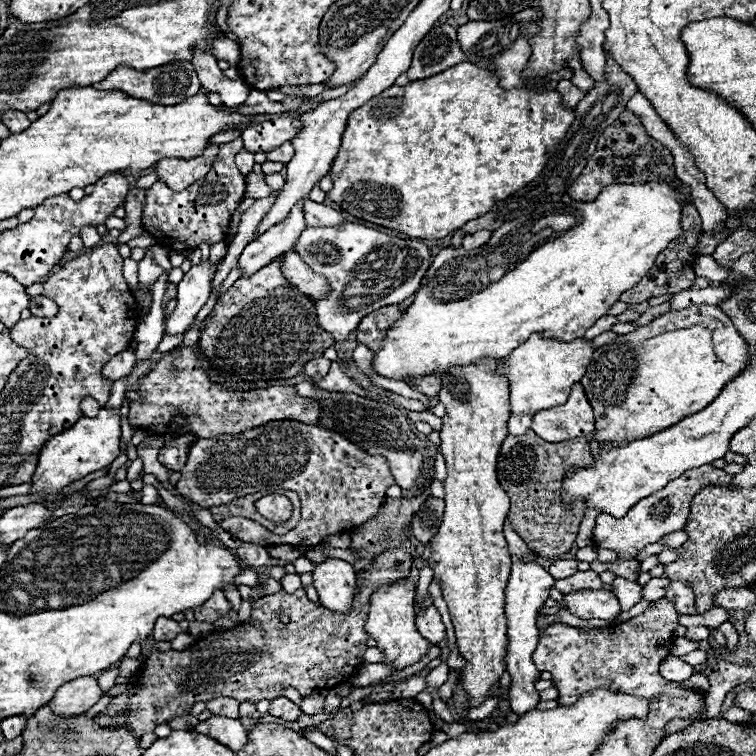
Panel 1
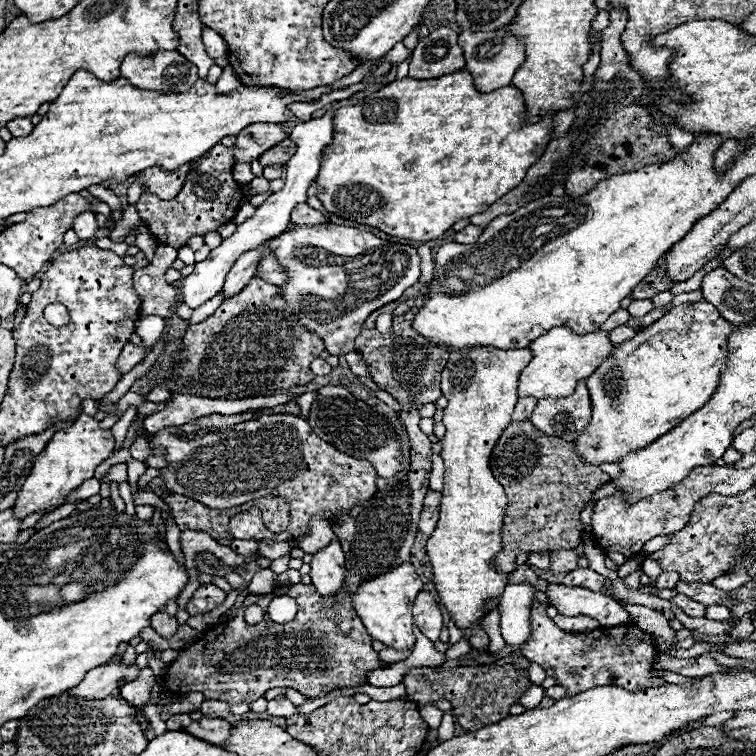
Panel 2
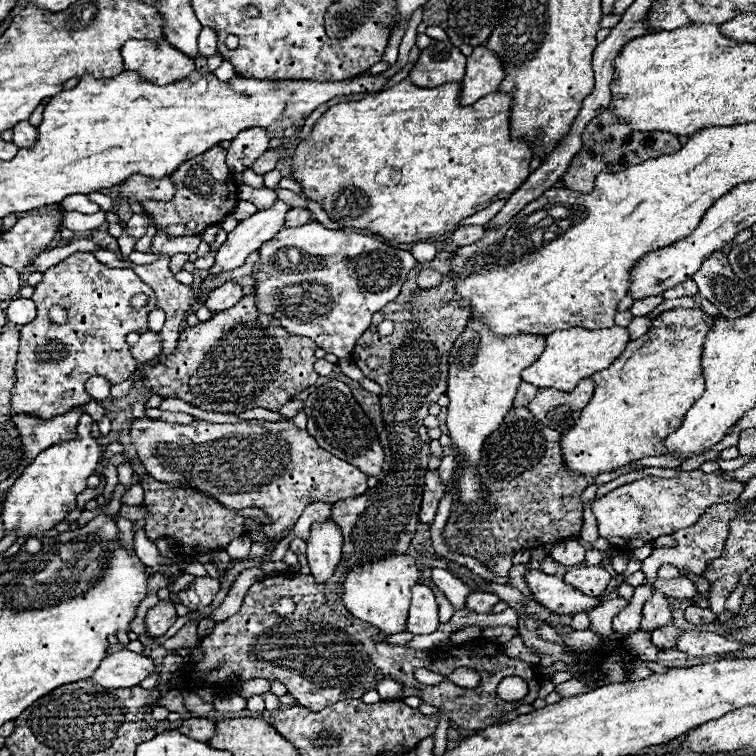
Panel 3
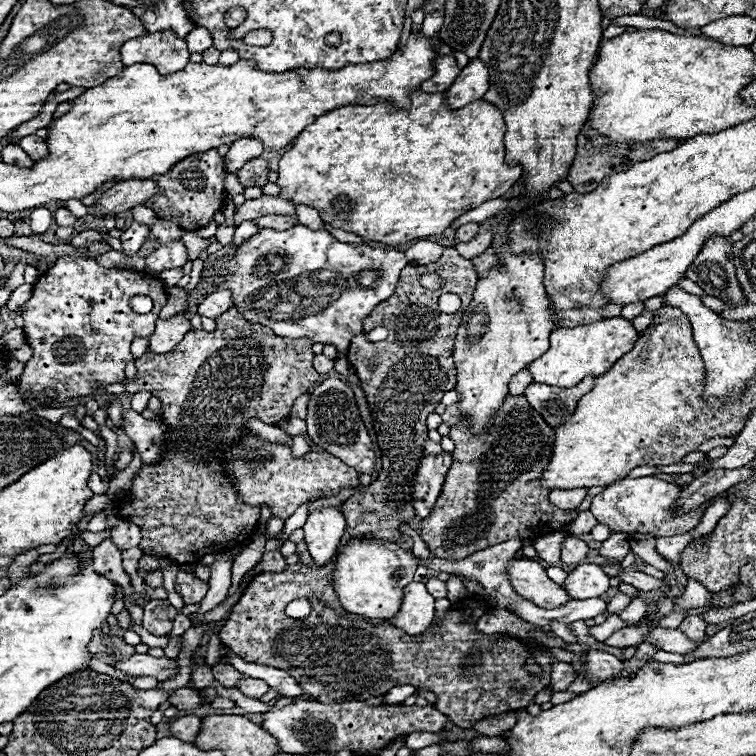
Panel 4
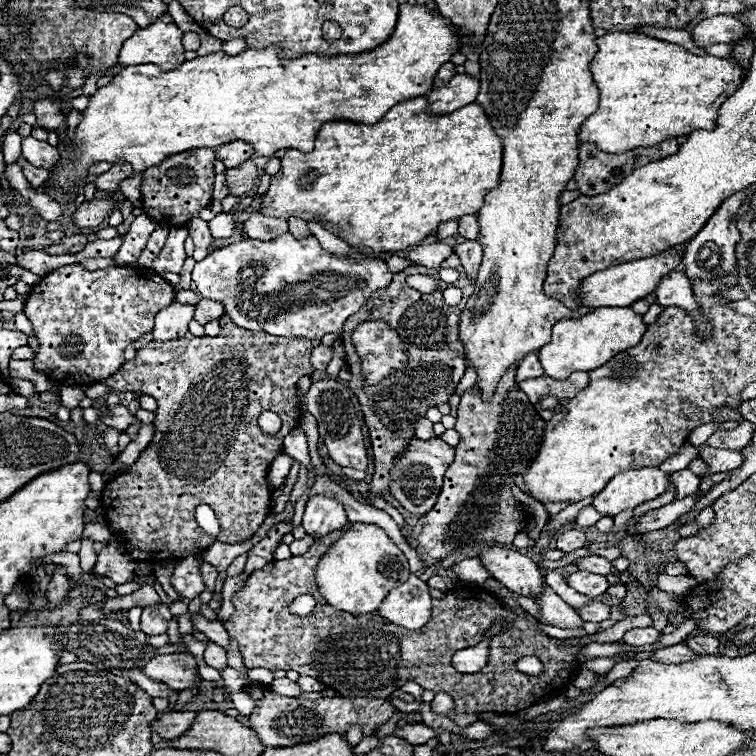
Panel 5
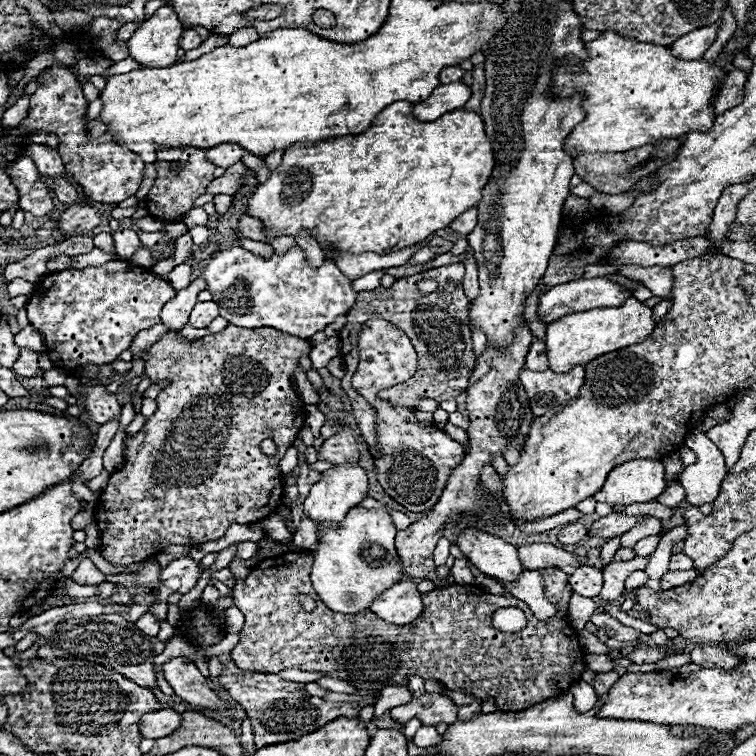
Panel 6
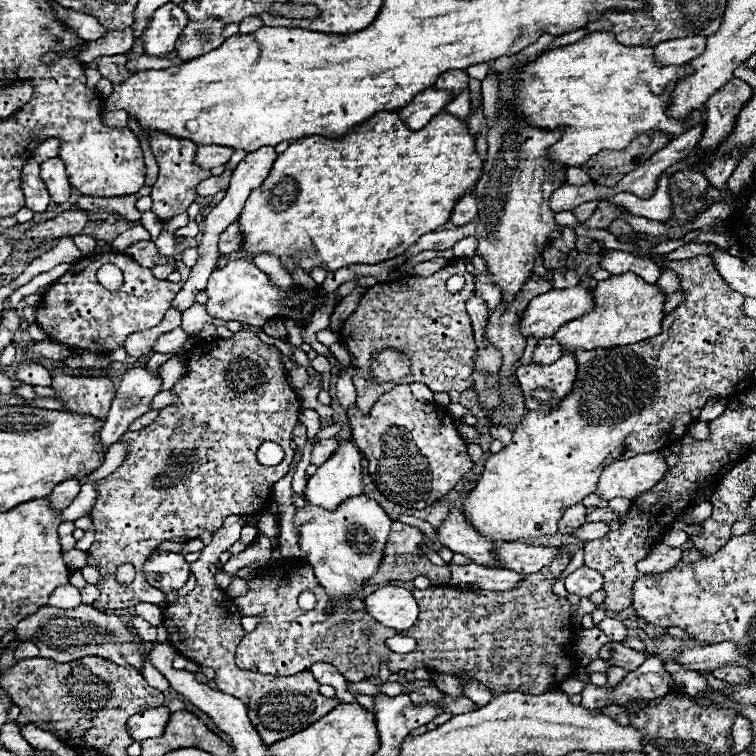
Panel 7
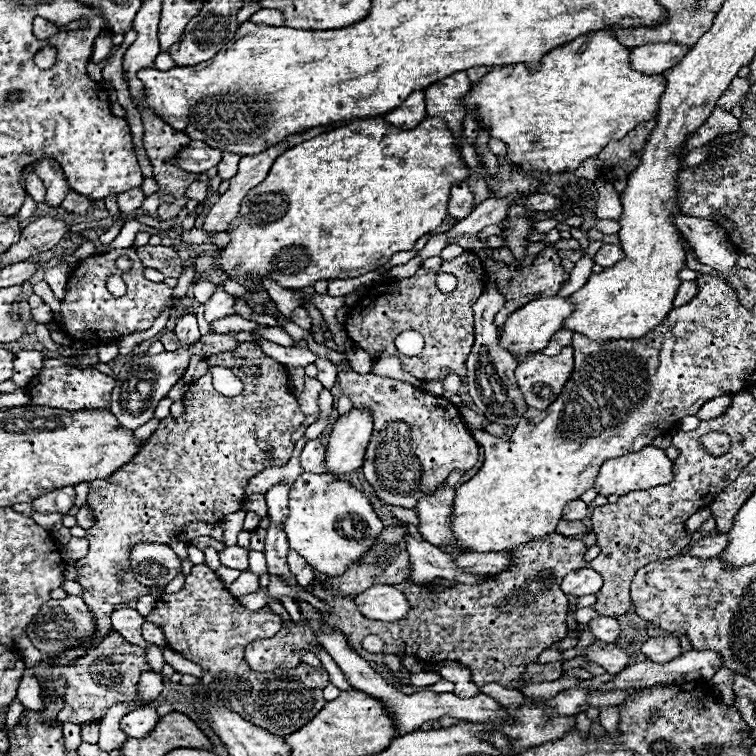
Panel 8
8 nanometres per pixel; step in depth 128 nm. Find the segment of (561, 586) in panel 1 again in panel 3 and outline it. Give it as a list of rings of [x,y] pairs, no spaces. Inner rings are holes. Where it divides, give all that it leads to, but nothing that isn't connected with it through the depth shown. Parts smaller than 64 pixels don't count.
[[[576,566],[564,576],[566,584],[570,584],[576,590],[582,590],[582,594],[588,594],[594,598],[604,594],[610,580],[612,580],[610,572],[604,570],[602,566]]]

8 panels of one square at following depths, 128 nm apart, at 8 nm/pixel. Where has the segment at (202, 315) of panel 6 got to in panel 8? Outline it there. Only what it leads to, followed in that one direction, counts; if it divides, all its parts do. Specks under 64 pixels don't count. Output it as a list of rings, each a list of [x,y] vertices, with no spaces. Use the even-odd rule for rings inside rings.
[[[186,314],[178,320],[176,328],[174,328],[174,334],[178,336],[180,344],[194,344],[196,338],[200,338],[200,332],[198,332],[198,324],[196,324],[196,316],[194,314]]]

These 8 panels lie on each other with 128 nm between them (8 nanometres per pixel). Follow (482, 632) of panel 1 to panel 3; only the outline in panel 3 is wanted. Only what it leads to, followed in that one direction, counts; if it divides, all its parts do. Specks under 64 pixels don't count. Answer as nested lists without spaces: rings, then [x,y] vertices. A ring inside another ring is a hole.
[[[470,318],[464,332],[456,338],[448,356],[448,392],[450,398],[446,422],[448,434],[458,450],[458,462],[464,462],[460,476],[460,500],[468,510],[486,512],[488,506],[482,500],[482,484],[476,474],[480,450],[484,440],[502,424],[506,412],[512,408],[520,374],[544,352],[544,336],[516,334],[516,336],[494,336],[488,324],[480,318]]]

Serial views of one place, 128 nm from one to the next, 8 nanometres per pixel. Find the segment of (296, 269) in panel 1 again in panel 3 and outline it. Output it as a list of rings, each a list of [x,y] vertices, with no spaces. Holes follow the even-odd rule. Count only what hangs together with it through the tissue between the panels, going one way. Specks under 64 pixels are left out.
[[[94,250],[94,256],[96,256],[102,264],[106,264],[108,268],[130,268],[130,270],[134,270],[136,276],[138,276],[142,282],[150,284],[150,286],[154,288],[154,292],[158,294],[158,296],[156,296],[156,298],[158,298],[158,308],[162,308],[162,310],[166,312],[166,324],[164,324],[164,328],[162,328],[162,332],[160,332],[162,338],[164,338],[164,352],[162,352],[158,358],[166,356],[166,354],[176,346],[178,336],[180,336],[182,320],[186,318],[188,310],[198,302],[198,298],[202,294],[212,292],[212,290],[218,288],[218,286],[222,286],[222,282],[226,282],[226,280],[234,280],[234,282],[240,284],[240,286],[250,286],[250,284],[254,284],[252,272],[254,272],[254,264],[258,262],[258,254],[254,254],[254,256],[248,256],[248,258],[246,258],[246,262],[244,262],[242,268],[236,268],[236,270],[224,272],[224,274],[216,274],[216,276],[208,276],[199,286],[184,286],[184,284],[180,284],[180,282],[170,274],[170,268],[168,268],[170,256],[166,256],[166,254],[160,254],[160,260],[158,260],[158,262],[154,262],[154,264],[144,264],[144,266],[138,266],[138,264],[134,264],[134,262],[124,262],[124,260],[120,260],[114,252],[110,252],[110,250]]]

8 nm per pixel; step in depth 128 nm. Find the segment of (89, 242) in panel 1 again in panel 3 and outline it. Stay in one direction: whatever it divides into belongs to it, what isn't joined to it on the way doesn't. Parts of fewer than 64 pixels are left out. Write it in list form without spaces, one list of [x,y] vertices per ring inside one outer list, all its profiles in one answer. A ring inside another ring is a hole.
[[[100,210],[96,214],[80,214],[80,212],[66,212],[64,214],[64,228],[76,232],[78,236],[96,230],[106,222],[106,212]]]

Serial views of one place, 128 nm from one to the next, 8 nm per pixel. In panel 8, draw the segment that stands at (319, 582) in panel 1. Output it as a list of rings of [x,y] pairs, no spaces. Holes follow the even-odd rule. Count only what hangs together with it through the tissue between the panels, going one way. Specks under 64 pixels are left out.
[[[352,406],[348,414],[342,414],[332,426],[326,446],[326,472],[338,478],[352,474],[362,466],[368,438],[372,434],[372,412]]]

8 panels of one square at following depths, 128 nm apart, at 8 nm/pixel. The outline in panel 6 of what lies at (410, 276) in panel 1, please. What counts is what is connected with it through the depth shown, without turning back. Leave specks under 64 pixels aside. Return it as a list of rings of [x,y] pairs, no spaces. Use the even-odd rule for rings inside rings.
[[[226,246],[214,254],[202,276],[220,308],[220,316],[250,330],[268,326],[298,338],[310,338],[336,316],[346,314],[356,302],[356,292],[338,266],[326,260],[318,270],[312,270],[302,248],[290,248],[284,256],[274,254],[270,260],[262,260],[242,246]]]

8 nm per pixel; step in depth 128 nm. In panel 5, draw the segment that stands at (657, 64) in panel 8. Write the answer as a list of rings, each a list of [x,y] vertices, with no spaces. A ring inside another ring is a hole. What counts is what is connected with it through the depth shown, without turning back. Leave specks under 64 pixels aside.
[[[712,16],[692,28],[692,40],[698,48],[710,44],[732,44],[744,36],[744,24],[734,16]]]

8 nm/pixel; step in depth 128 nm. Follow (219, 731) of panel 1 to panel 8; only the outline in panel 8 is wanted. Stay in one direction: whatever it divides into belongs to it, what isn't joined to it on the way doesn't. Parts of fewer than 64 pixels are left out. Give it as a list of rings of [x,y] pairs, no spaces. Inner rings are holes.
[[[138,708],[134,712],[128,712],[120,720],[120,730],[130,738],[144,738],[152,732],[156,722],[158,722],[158,714],[154,708]]]

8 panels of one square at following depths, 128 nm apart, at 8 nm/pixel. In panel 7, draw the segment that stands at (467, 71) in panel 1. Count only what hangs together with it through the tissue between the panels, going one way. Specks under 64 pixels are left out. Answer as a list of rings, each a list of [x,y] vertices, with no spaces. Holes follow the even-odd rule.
[[[376,112],[342,138],[308,136],[300,138],[280,154],[268,178],[252,190],[238,218],[244,230],[238,256],[276,254],[292,274],[300,266],[306,274],[320,266],[326,272],[350,264],[378,264],[406,252],[420,236],[438,230],[450,220],[456,200],[476,186],[480,156],[474,150],[474,136],[458,118],[436,114],[422,130],[408,130],[396,112]]]

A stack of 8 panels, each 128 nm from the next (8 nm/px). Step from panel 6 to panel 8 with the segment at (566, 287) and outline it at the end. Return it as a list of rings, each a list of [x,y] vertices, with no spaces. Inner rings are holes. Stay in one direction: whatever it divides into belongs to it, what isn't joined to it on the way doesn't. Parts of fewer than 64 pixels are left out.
[[[558,296],[536,298],[506,318],[502,332],[500,332],[500,346],[506,348],[512,356],[528,356],[528,354],[534,354],[538,350],[544,350],[544,346],[550,342],[554,332],[560,330],[564,318],[568,314],[572,314],[572,310],[574,308],[568,302],[568,298],[558,298]]]

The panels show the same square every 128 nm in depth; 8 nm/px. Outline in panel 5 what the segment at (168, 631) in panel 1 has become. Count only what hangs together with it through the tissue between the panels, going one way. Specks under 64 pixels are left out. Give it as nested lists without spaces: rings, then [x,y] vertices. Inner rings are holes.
[[[160,604],[160,606],[148,606],[142,612],[142,624],[140,624],[140,628],[148,636],[158,636],[158,634],[166,632],[170,618],[172,618],[172,614],[170,614],[170,610],[164,604]]]

